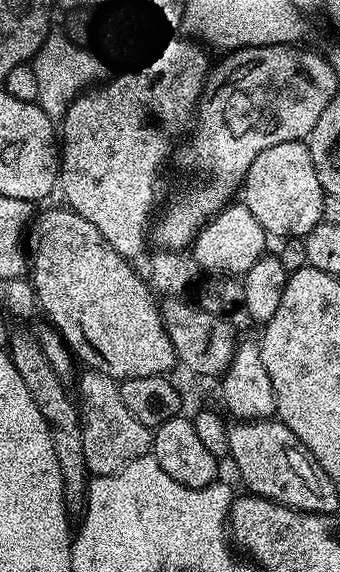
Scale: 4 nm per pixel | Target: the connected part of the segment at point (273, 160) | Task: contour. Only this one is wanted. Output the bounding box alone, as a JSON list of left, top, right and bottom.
[242,140,324,238]

